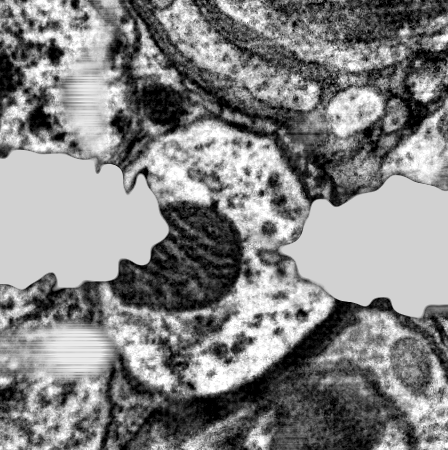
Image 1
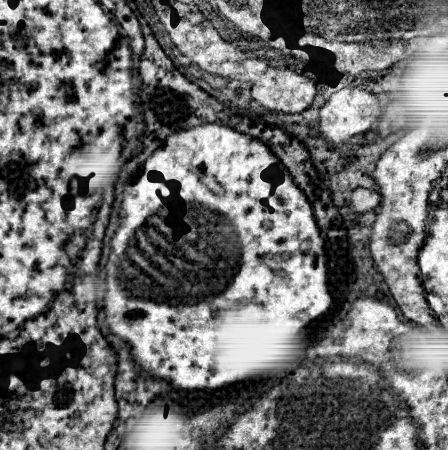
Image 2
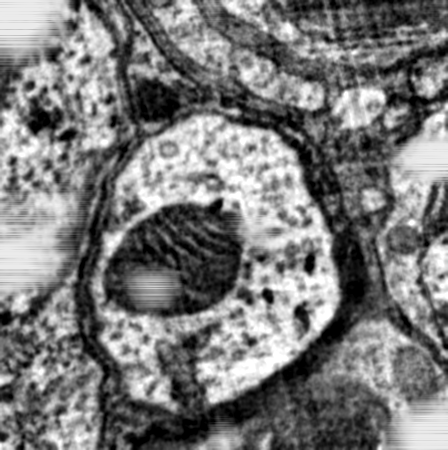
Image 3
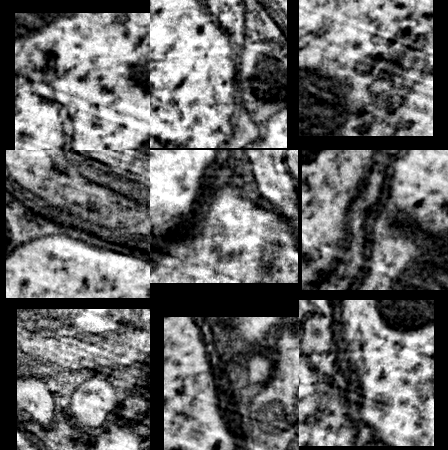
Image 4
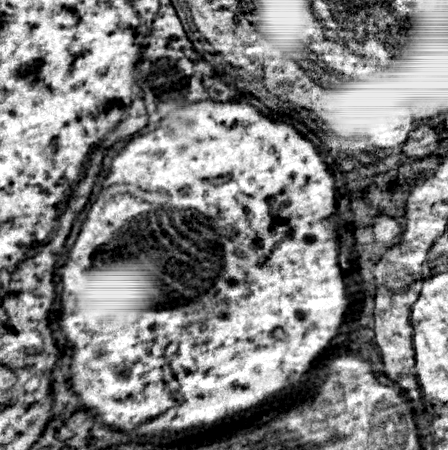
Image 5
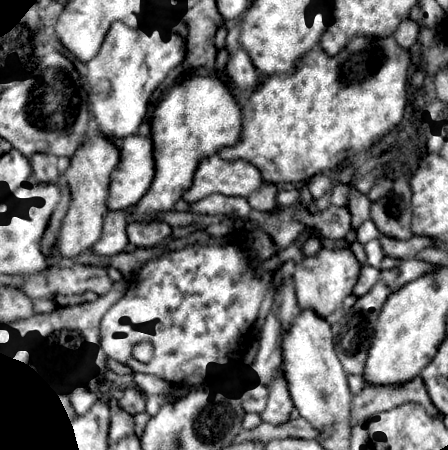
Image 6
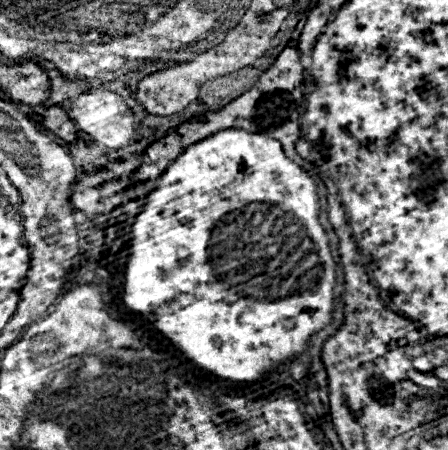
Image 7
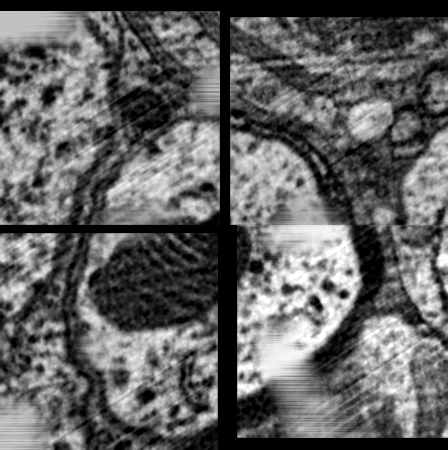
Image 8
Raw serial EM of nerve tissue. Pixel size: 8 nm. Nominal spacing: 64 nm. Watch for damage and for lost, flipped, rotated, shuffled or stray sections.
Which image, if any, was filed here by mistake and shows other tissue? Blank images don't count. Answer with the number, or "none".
6

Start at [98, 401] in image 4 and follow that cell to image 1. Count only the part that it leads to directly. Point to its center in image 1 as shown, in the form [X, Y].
[353, 110]

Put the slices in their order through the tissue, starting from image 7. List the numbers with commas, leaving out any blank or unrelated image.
7, 2, 1, 3, 8, 5, 4

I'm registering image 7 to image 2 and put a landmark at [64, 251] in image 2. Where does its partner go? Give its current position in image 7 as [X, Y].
[383, 251]

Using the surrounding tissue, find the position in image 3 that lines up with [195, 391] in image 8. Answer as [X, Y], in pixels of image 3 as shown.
[202, 384]

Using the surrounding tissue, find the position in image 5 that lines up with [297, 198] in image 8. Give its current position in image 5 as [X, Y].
[298, 194]

